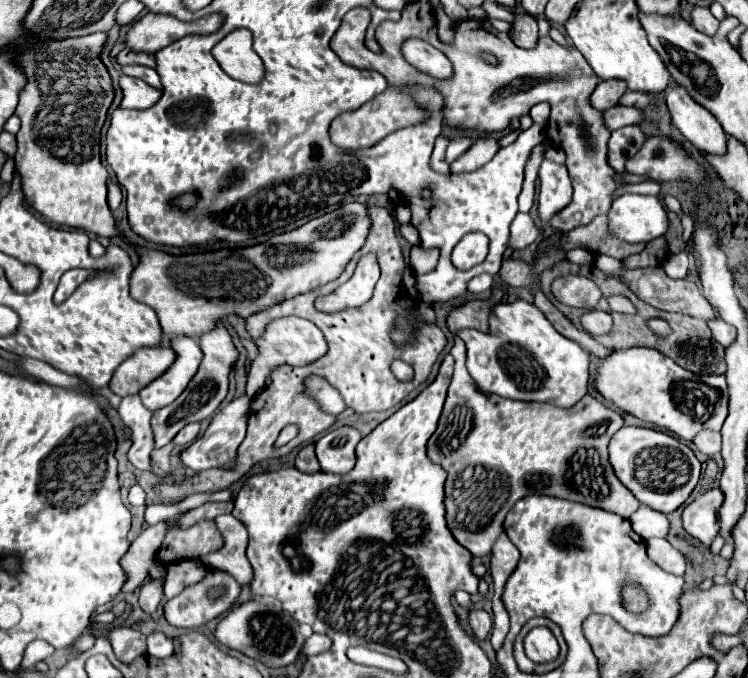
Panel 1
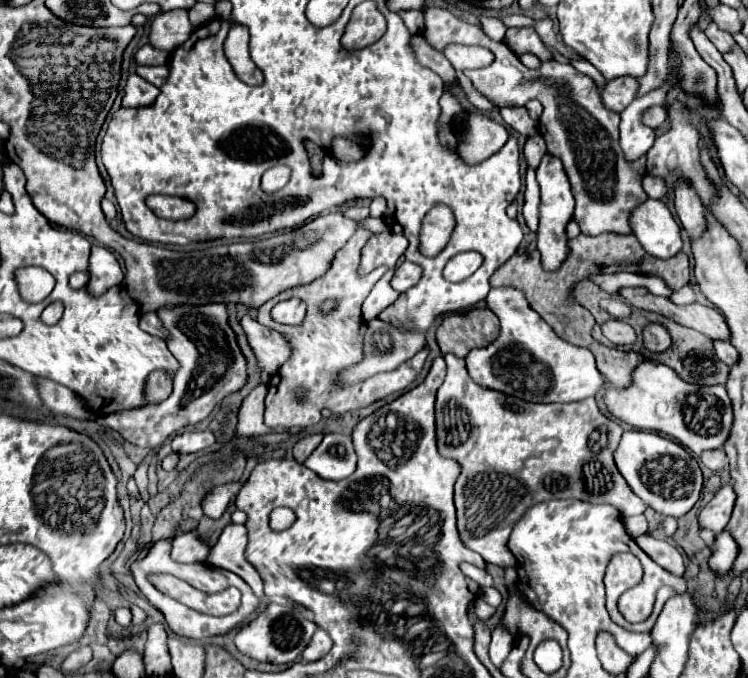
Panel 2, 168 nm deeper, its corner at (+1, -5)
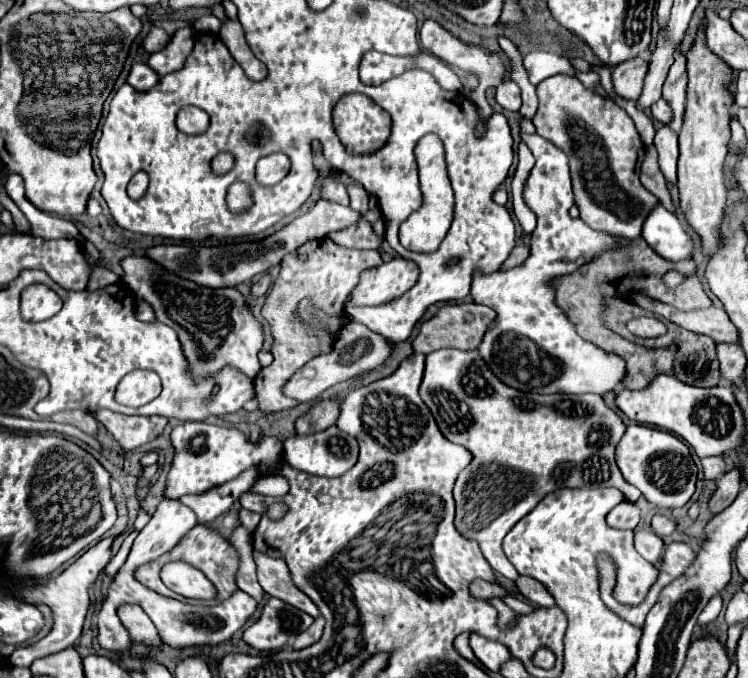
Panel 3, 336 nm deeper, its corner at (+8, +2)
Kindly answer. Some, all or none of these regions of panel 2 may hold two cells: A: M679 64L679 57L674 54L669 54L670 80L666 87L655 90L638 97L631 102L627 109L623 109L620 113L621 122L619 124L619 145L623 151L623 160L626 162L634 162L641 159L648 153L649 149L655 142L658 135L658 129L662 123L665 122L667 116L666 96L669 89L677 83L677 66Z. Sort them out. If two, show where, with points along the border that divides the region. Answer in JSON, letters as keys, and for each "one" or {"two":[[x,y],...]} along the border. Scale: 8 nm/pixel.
{"A":{"two":[[665,104],[654,104],[640,116],[640,119],[647,126],[657,131]]}}

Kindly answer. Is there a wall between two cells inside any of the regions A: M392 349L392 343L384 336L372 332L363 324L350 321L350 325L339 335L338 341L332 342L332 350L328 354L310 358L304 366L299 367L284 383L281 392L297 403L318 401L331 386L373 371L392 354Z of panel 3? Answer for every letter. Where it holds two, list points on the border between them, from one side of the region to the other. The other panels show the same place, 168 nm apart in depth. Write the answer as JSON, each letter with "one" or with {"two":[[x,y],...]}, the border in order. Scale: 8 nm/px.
{"A":"one"}

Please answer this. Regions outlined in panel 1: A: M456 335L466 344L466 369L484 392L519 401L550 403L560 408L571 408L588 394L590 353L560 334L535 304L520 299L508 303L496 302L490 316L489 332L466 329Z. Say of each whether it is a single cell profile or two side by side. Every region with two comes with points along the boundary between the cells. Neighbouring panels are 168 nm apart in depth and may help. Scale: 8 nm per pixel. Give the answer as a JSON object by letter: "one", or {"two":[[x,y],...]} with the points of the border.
{"A":"one"}

